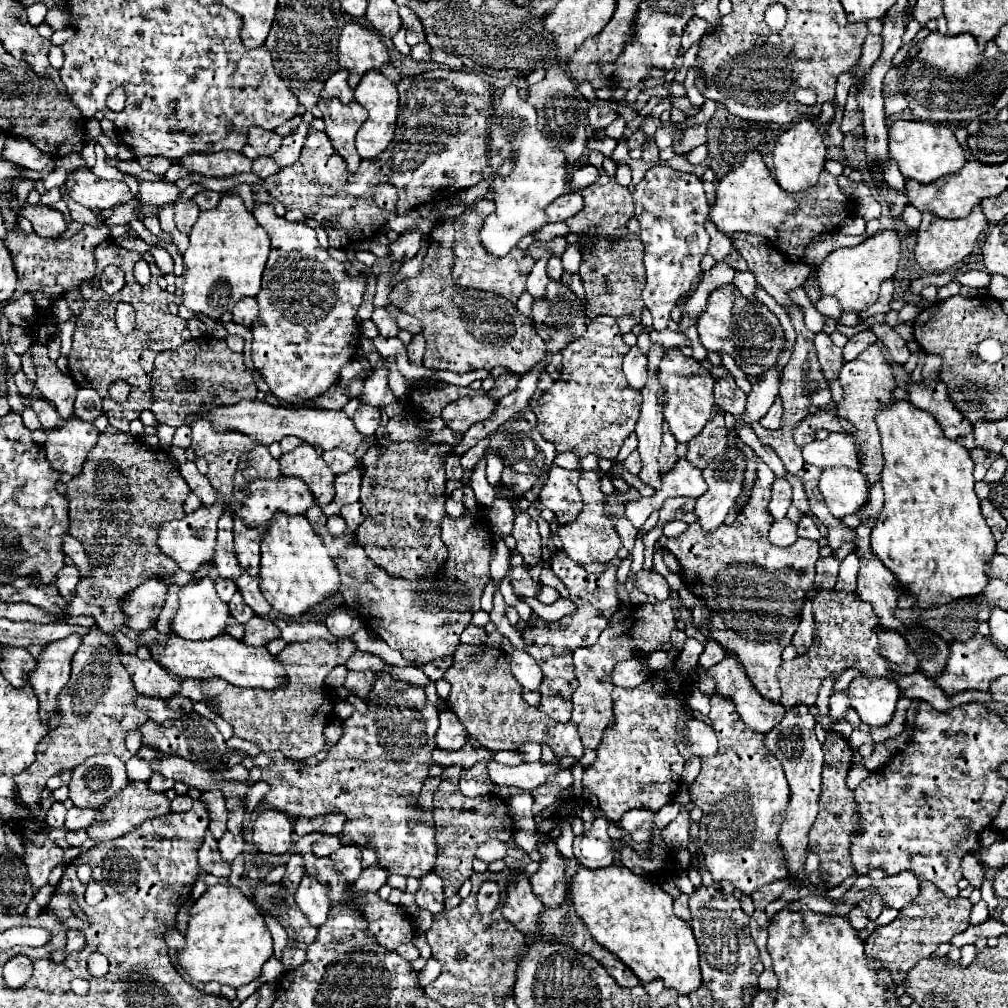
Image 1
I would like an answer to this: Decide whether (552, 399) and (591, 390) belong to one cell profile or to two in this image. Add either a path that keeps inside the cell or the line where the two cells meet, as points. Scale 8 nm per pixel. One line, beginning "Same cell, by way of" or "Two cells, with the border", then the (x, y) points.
Same cell, by way of (571, 390)

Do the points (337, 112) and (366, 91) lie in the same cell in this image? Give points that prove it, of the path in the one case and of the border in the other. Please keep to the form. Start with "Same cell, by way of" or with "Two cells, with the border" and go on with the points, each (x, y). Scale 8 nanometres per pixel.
Two cells, with the border (354, 100), (360, 103), (368, 112), (368, 118), (362, 123), (355, 138), (355, 146), (361, 158)

